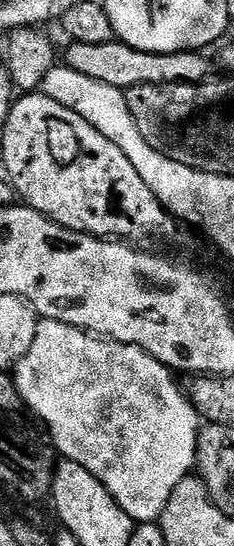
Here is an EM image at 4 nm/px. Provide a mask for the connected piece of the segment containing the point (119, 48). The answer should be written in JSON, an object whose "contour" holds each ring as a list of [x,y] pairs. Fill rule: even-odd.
{"contour":[[[118,38],[101,42],[101,46],[93,46],[89,42],[84,44],[71,42],[66,46],[68,47],[66,67],[77,70],[77,74],[86,74],[96,82],[106,82],[109,86],[124,90],[146,84],[200,84],[216,75],[214,62],[202,51],[157,54],[137,50]]]}

